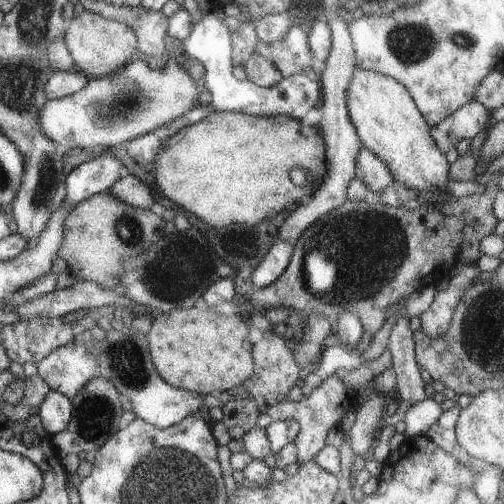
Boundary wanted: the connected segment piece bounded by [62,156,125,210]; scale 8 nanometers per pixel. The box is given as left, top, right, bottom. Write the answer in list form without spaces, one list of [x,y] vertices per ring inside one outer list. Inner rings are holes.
[[[93,156],[93,160],[78,164],[64,176],[65,196],[62,202],[71,210],[88,196],[109,191],[109,186],[121,177],[121,168],[125,170],[123,164],[113,156]]]

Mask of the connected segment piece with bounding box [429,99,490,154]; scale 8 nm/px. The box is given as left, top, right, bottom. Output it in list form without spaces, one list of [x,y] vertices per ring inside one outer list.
[[[473,99],[430,127],[429,136],[435,148],[445,154],[451,148],[455,149],[460,140],[471,139],[477,132],[489,126],[489,111]]]

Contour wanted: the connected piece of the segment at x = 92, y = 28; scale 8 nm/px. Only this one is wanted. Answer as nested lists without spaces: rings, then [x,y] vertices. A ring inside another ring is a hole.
[[[82,11],[65,25],[63,40],[74,62],[74,69],[87,78],[110,75],[138,56],[137,40],[131,28],[125,24],[103,18],[94,12]]]

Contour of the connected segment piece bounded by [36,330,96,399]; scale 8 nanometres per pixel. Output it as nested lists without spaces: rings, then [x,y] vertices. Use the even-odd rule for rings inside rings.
[[[87,330],[79,332],[73,342],[51,350],[36,363],[36,375],[50,391],[60,392],[70,399],[95,376],[95,360],[87,352],[93,339]]]

